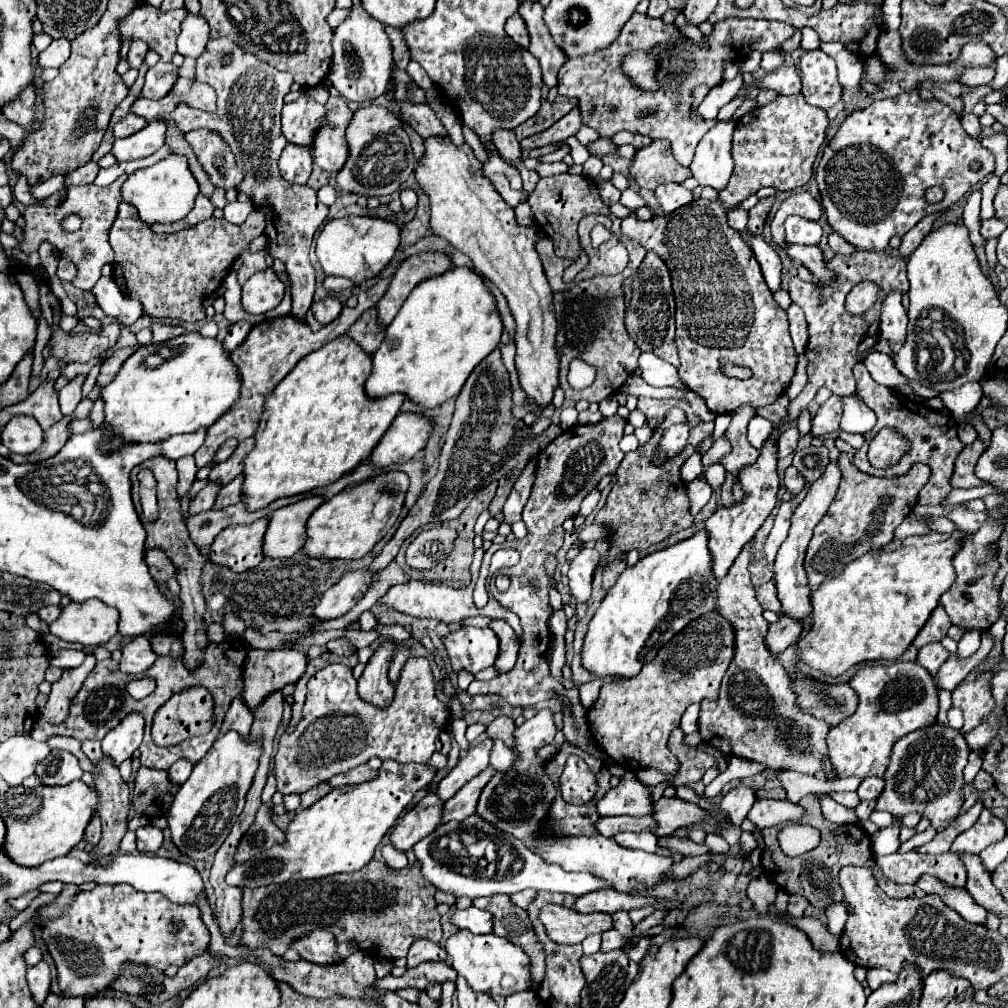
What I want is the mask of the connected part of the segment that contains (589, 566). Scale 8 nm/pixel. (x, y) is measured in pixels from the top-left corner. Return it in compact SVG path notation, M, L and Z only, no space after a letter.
M585 548L577 554L577 558L571 562L569 570L569 588L577 604L583 604L591 598L591 586L593 586L593 572L599 564L601 556L595 548Z

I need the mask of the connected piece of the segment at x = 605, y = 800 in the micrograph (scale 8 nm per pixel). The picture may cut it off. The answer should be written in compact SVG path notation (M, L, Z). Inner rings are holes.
M625 770L619 786L611 788L599 802L601 816L653 816L651 786L643 784L633 770Z

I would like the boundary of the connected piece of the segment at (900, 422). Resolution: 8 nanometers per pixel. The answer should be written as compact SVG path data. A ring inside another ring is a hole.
M859 362L855 366L855 378L857 378L857 390L859 394L863 396L865 404L877 414L877 426L865 434L865 444L857 450L857 458L855 458L855 466L859 470L865 470L867 474L875 474L875 476L889 476L889 478L895 478L895 474L905 474L909 470L909 466L913 462L923 462L931 468L931 478L929 482L923 486L923 490L919 492L919 504L933 504L933 506L941 506L945 502L945 498L951 494L953 486L951 486L951 476L955 472L955 460L957 456L961 454L961 450L965 448L965 444L959 440L957 436L957 426L955 422L951 420L951 416L945 416L937 410L931 410L919 402L913 402L911 398L903 396L903 394L897 394L893 390L889 390L887 386L881 386L877 384L871 374L867 372L865 364ZM883 428L895 428L899 434L905 436L905 440L909 442L909 450L901 456L901 460L893 466L889 466L887 470L877 470L871 466L869 458L867 458L867 450L869 450L869 442L873 440L873 436L883 430Z

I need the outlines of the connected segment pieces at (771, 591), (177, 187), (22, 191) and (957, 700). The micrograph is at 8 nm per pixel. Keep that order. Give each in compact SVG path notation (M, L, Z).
M769 580L765 584L761 584L757 588L757 600L759 604L765 608L765 610L773 610L773 612L781 612L781 602L779 602L779 596L777 596L777 590L775 590L775 582Z
M171 154L169 158L157 162L149 168L141 168L141 170L135 170L133 174L129 174L121 192L123 192L125 202L131 202L137 206L139 216L145 224L153 224L153 222L167 224L167 222L185 218L191 212L195 196L199 194L199 184L195 180L193 172L189 170L187 158L181 154Z
M20 176L14 187L14 197L24 204L26 207L34 205L42 205L39 201L35 200L29 192L29 184L26 177Z
M981 672L973 682L961 682L953 690L953 706L959 706L963 710L963 730L975 728L981 718L991 712L991 706L995 706L993 690L991 690L991 678L993 672Z

